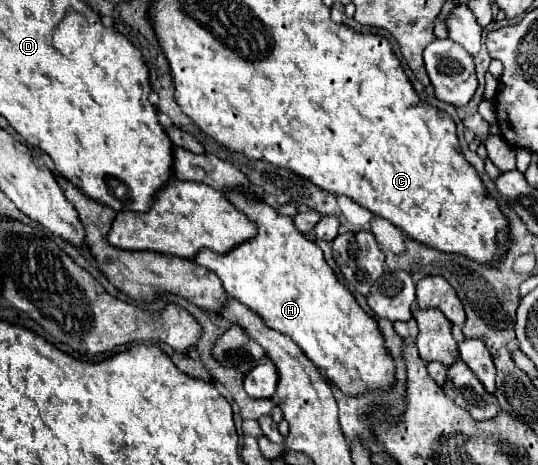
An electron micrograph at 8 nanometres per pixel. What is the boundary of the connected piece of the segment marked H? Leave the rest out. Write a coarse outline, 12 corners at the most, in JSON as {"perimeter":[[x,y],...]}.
{"perimeter":[[265,200],[257,234],[199,250],[225,292],[345,394],[391,386],[379,326]]}

